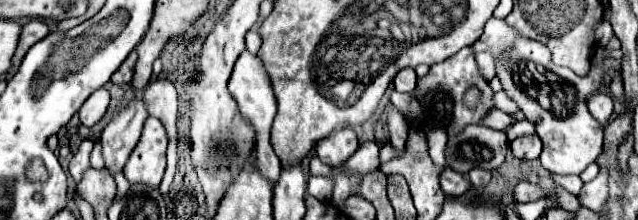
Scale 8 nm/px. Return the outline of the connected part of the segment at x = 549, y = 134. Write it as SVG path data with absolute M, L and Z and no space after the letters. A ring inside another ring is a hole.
M495 17L487 21L485 33L473 43L473 51L489 51L495 57L497 77L503 85L503 91L517 103L525 119L535 125L535 133L543 141L543 151L539 157L541 165L555 173L581 175L581 171L593 163L603 149L603 129L599 123L595 123L595 119L591 119L585 101L587 95L599 87L607 65L595 65L587 77L579 77L571 69L555 65L549 49L543 43L523 37L503 19ZM539 101L551 101L551 107L545 109L539 105Z

